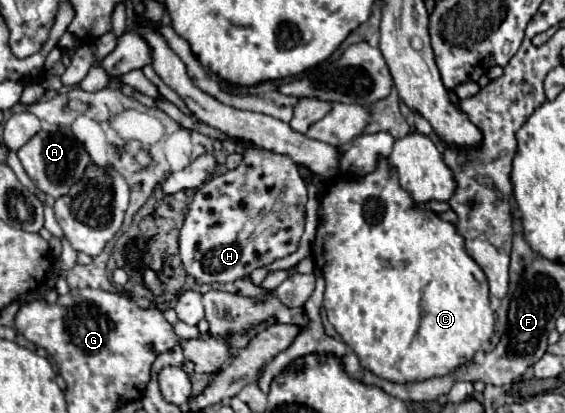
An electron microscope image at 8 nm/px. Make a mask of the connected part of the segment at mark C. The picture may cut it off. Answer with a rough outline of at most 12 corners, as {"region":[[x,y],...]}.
{"region":[[384,158],[320,202],[328,322],[390,382],[490,340],[464,238]]}

